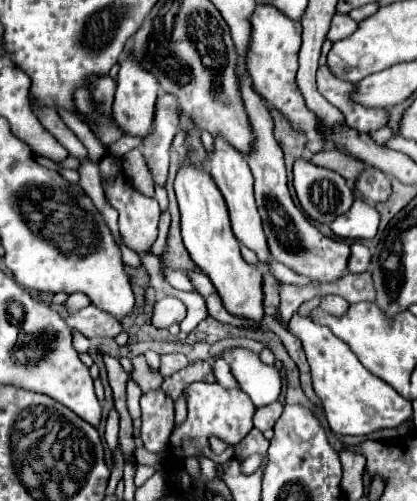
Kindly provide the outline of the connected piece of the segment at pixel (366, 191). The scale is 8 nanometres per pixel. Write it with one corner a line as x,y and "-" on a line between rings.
368,166
360,176
358,176
358,182
356,182
356,188
370,200
370,202
384,202
390,198
392,194
392,186
390,186
390,178

